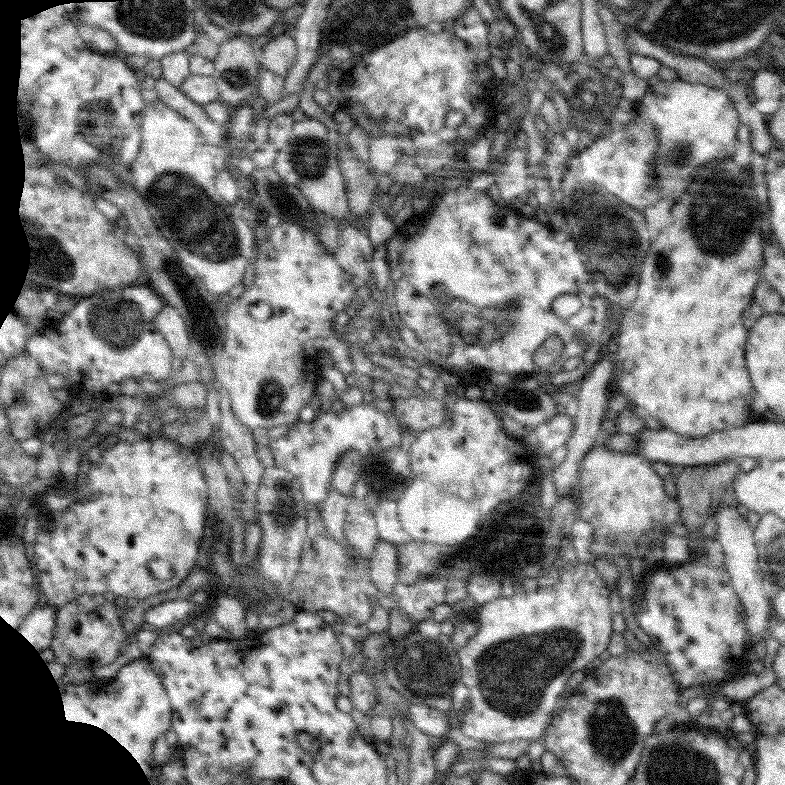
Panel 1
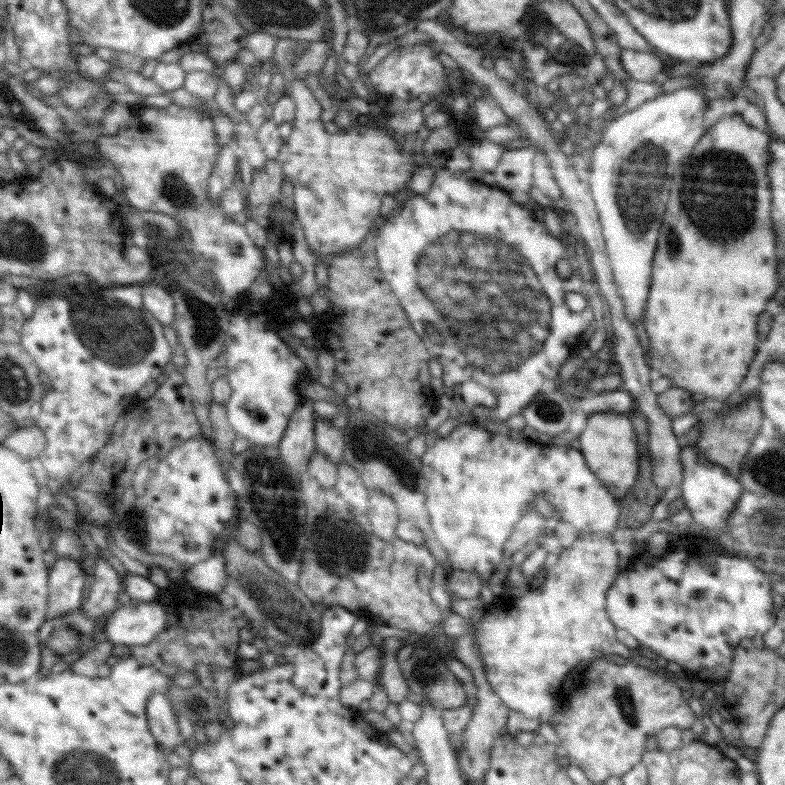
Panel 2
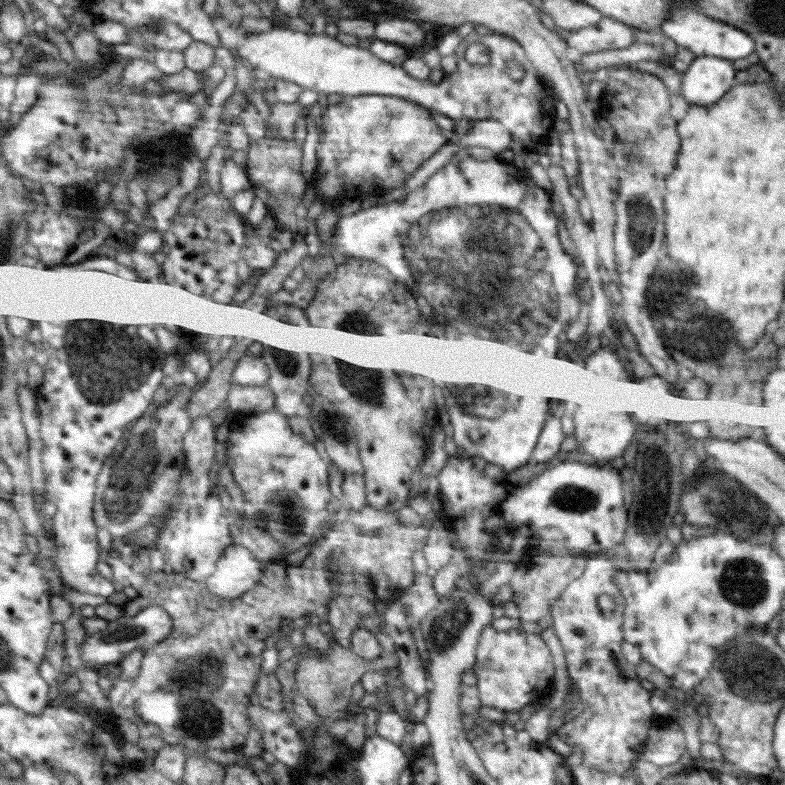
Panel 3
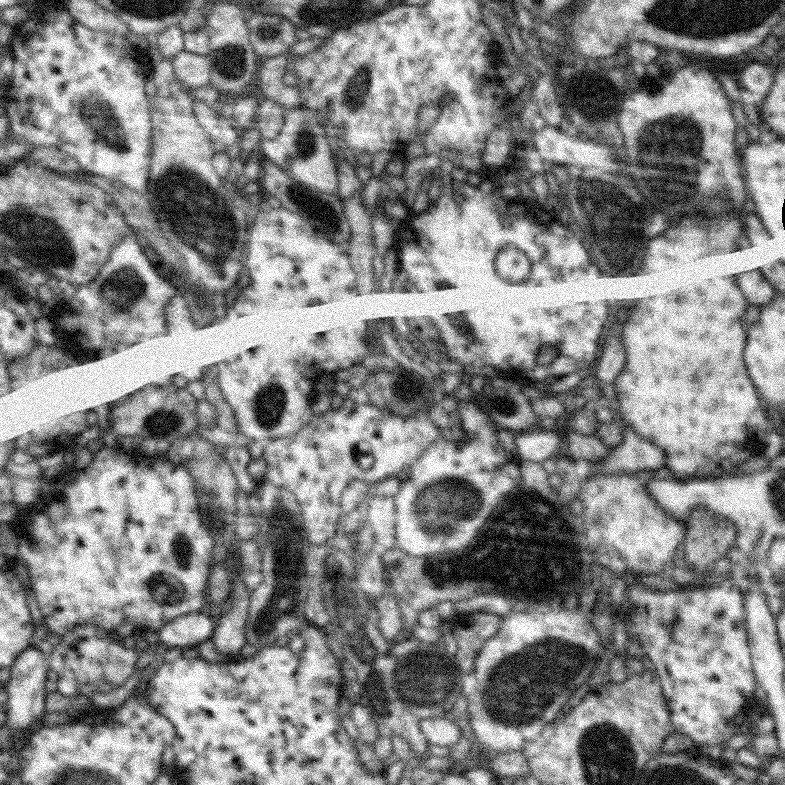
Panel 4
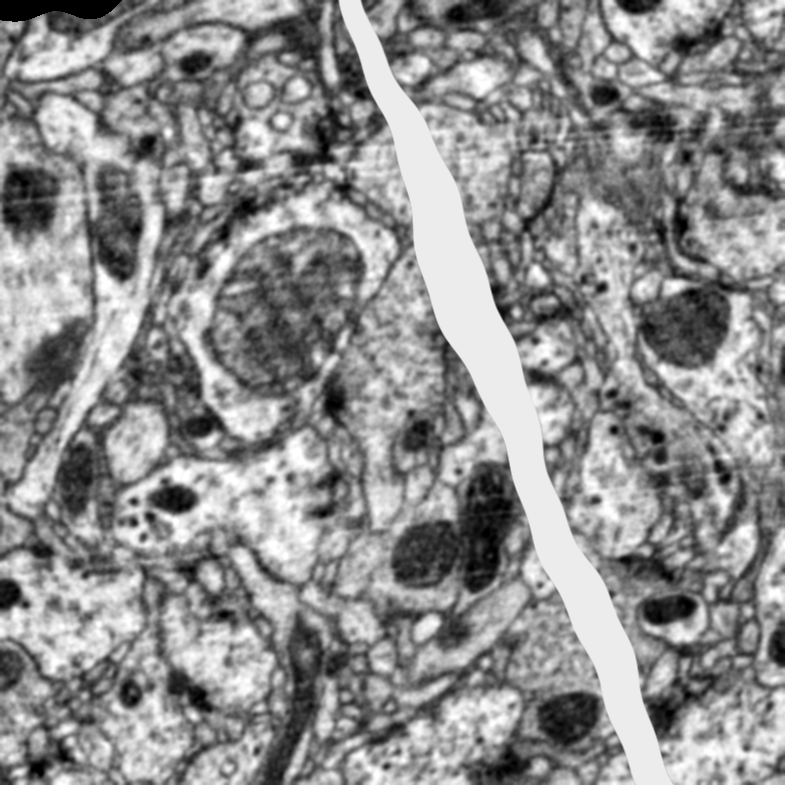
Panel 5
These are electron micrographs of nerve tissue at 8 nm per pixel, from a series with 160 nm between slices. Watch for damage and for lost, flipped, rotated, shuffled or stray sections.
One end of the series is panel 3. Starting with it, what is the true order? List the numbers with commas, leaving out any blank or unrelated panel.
3, 5, 2, 1, 4

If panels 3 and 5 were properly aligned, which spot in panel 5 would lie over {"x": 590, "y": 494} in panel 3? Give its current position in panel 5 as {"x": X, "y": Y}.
{"x": 147, "y": 493}

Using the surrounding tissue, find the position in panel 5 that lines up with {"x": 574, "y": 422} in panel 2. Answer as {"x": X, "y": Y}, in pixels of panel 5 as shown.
{"x": 173, "y": 437}

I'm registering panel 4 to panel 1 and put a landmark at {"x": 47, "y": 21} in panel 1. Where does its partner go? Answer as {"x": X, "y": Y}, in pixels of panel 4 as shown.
{"x": 43, "y": 3}

